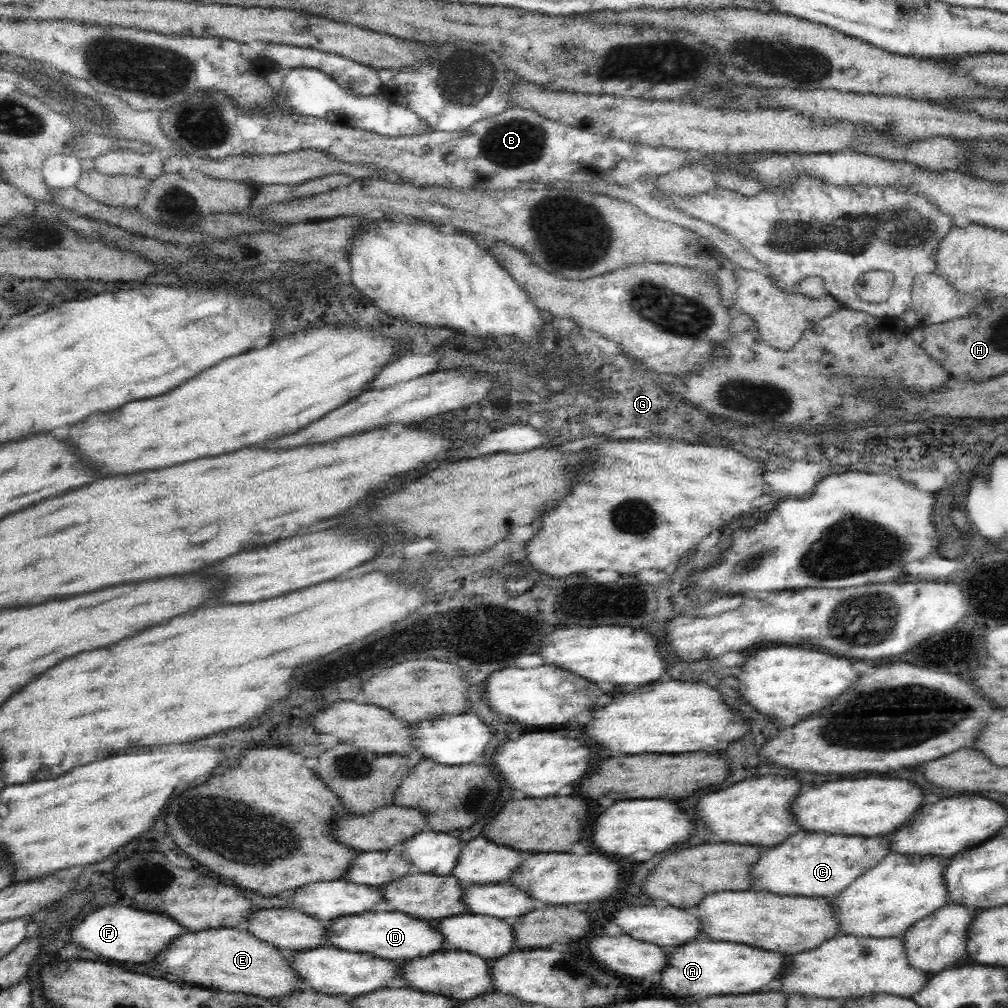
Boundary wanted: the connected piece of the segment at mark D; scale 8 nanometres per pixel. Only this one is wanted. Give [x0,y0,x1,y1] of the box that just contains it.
[324,909,444,962]

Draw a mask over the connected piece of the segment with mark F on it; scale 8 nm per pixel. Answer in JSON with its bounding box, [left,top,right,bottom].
[70,904,186,963]

